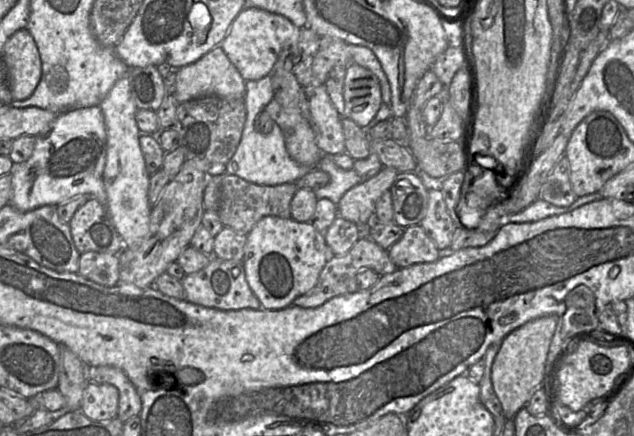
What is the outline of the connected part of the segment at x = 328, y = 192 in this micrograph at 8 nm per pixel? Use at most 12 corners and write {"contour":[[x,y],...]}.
{"contour":[[324,155],[316,167],[330,176],[312,189],[318,200],[337,205],[363,181],[354,169],[342,169]]}

